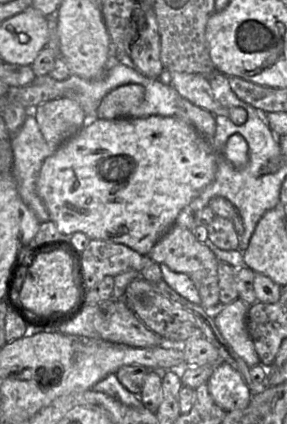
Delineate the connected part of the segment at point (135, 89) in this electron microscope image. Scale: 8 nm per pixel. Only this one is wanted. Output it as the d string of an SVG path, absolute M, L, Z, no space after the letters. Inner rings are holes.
M125 84L107 93L97 108L97 118L116 119L130 117L143 102L145 89L140 84Z

